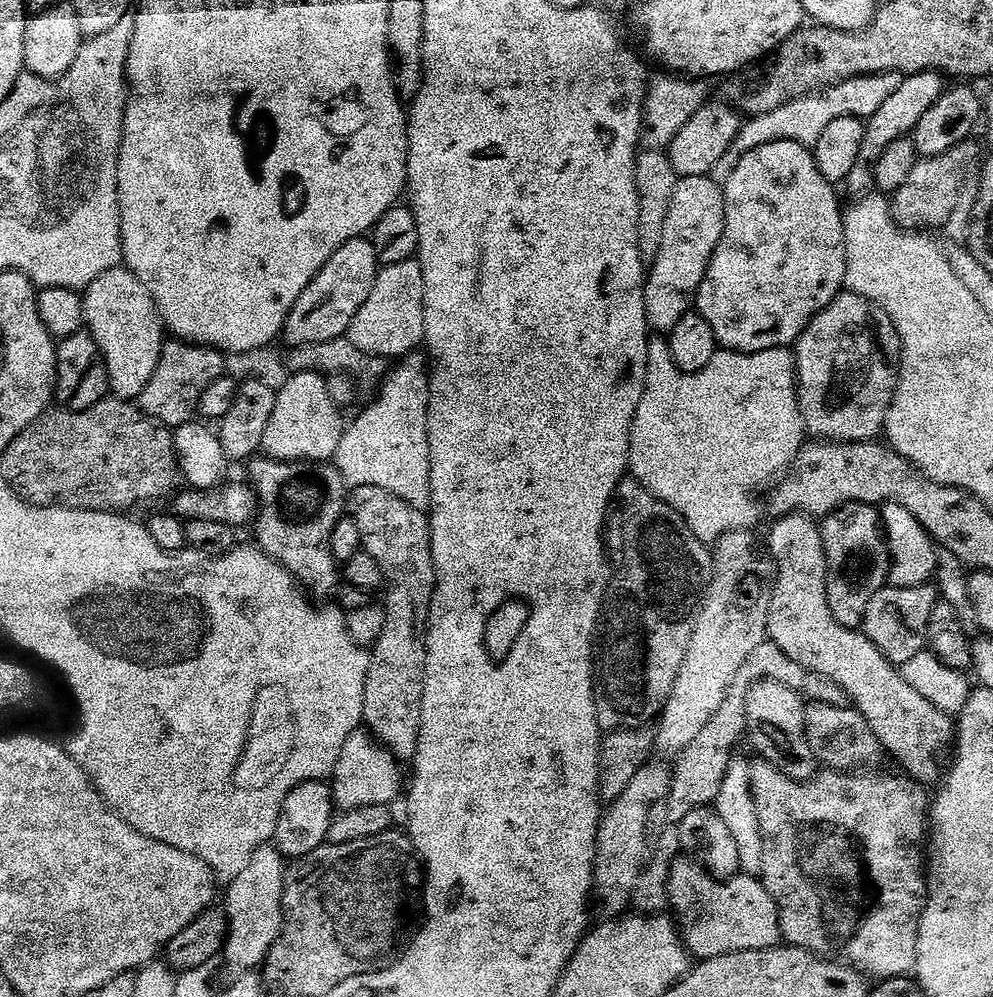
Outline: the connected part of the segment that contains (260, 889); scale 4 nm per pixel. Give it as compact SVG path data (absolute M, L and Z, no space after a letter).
M275 846L259 848L250 858L250 866L227 885L228 942L223 955L239 970L256 970L267 961L284 927L285 857Z

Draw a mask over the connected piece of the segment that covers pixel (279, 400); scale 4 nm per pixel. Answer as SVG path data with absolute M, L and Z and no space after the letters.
M298 372L287 378L284 389L281 387L276 394L274 415L270 418L270 426L266 426L263 451L274 460L331 461L344 437L346 420L340 417L343 416L341 408L334 406L330 398L327 379L318 372Z

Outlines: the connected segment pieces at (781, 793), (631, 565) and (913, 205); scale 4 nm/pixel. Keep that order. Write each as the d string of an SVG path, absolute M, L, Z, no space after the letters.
M759 758L749 763L748 769L750 790L754 794L754 806L758 810L758 826L762 830L764 839L762 879L780 912L781 937L793 948L804 948L825 958L843 958L851 967L869 977L876 976L877 981L889 980L895 976L908 976L916 966L920 919L924 916L924 906L930 891L926 879L926 821L930 816L929 789L907 775L895 776L892 772L872 772L876 770L854 772L824 770L813 776L810 782L805 782L782 774L782 770Z
M635 478L621 480L616 488L615 497L610 505L606 521L606 555L610 561L610 579L608 590L604 594L604 607L600 610L600 622L594 633L594 695L596 697L596 717L605 733L622 732L626 728L642 728L651 725L663 712L670 694L674 690L674 682L678 682L678 674L682 670L682 662L686 662L686 654L690 650L690 638L694 638L696 617L700 614L708 583L712 581L714 556L709 545L699 540L690 530L690 526L666 502L662 502L650 490L646 490Z
M965 142L944 154L917 159L914 174L906 178L906 186L898 190L890 200L892 216L896 224L905 230L940 228L956 212L960 204L960 191L964 188L964 171L976 156L972 142Z

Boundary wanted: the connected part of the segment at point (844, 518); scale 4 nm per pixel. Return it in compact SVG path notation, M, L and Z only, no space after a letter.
M844 504L837 512L823 517L820 533L826 550L828 573L824 581L830 614L834 614L842 626L859 629L864 623L870 598L889 583L890 557L881 509L874 504Z

